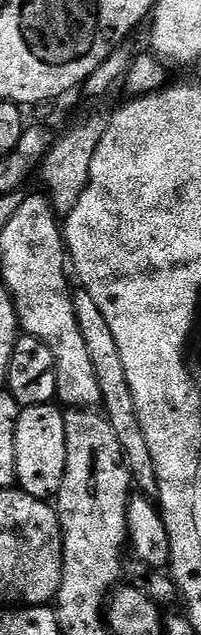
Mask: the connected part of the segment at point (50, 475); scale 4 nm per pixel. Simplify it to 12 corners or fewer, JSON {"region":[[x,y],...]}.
{"region":[[58,404],[17,419],[18,488],[51,499],[65,479]]}

